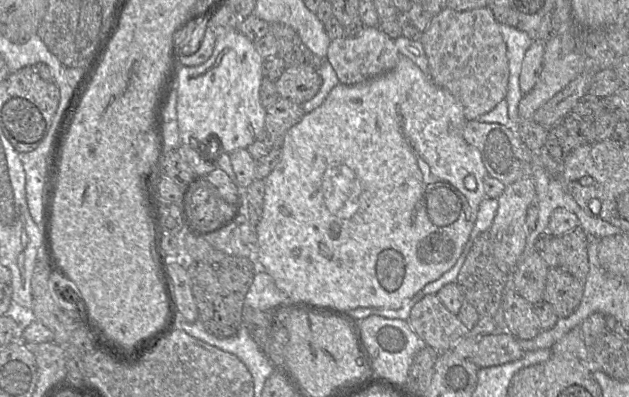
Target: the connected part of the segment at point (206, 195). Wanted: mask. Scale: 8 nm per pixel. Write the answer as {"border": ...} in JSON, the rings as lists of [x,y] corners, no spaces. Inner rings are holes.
{"border":[[[200,181],[191,188],[185,207],[188,222],[197,232],[216,227],[232,213],[232,208],[209,181]]]}

